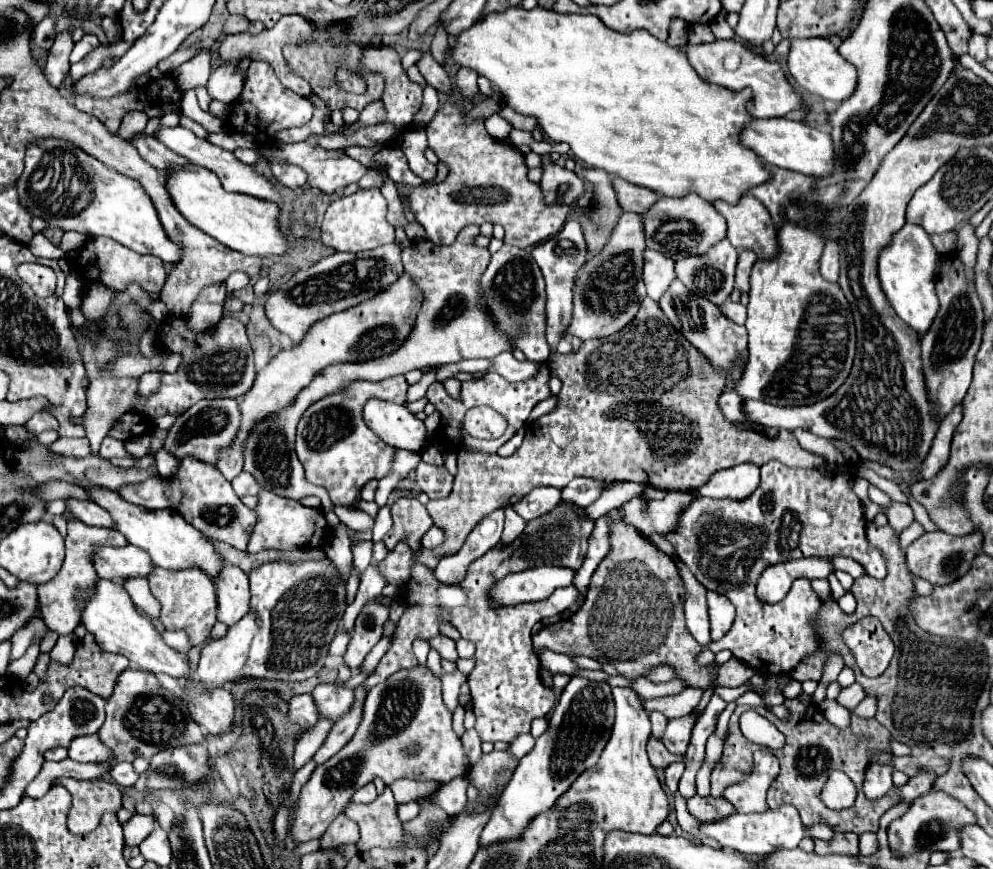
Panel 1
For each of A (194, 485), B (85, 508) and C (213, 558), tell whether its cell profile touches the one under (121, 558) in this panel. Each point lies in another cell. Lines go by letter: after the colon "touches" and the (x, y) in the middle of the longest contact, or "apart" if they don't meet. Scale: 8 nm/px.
A: apart
B: apart
C: touches (144, 551)

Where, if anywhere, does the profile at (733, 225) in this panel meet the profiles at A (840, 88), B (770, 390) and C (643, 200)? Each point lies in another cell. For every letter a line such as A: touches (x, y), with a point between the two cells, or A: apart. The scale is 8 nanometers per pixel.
A: apart
B: touches (777, 247)
C: apart

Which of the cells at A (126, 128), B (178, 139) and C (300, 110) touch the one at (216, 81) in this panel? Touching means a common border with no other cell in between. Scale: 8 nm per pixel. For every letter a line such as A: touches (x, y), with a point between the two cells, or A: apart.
A: apart
B: apart
C: touches (241, 91)

